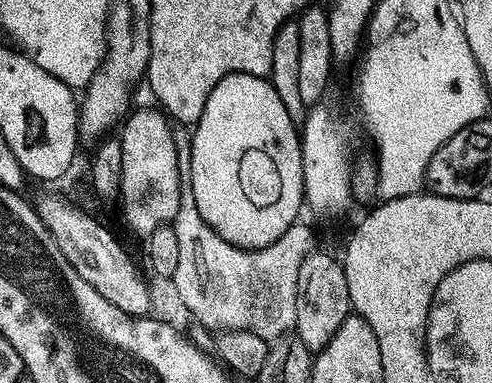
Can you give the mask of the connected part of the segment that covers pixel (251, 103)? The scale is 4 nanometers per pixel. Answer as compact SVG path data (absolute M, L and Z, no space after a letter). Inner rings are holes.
M231 73L226 75L226 79L222 79L214 87L214 91L210 91L210 99L206 99L206 107L202 111L202 115L197 119L194 128L190 133L190 140L192 143L192 190L194 191L194 203L198 203L198 215L202 215L202 219L206 224L212 228L215 233L222 235L222 239L226 239L226 243L234 243L243 249L261 249L270 243L274 243L285 231L292 225L297 224L300 213L300 207L305 204L304 185L303 185L303 165L302 165L302 151L300 150L301 134L298 132L298 127L290 119L289 113L286 111L286 106L282 104L282 99L278 99L278 91L274 91L271 80L268 77L259 77L258 75L246 75L245 73Z

